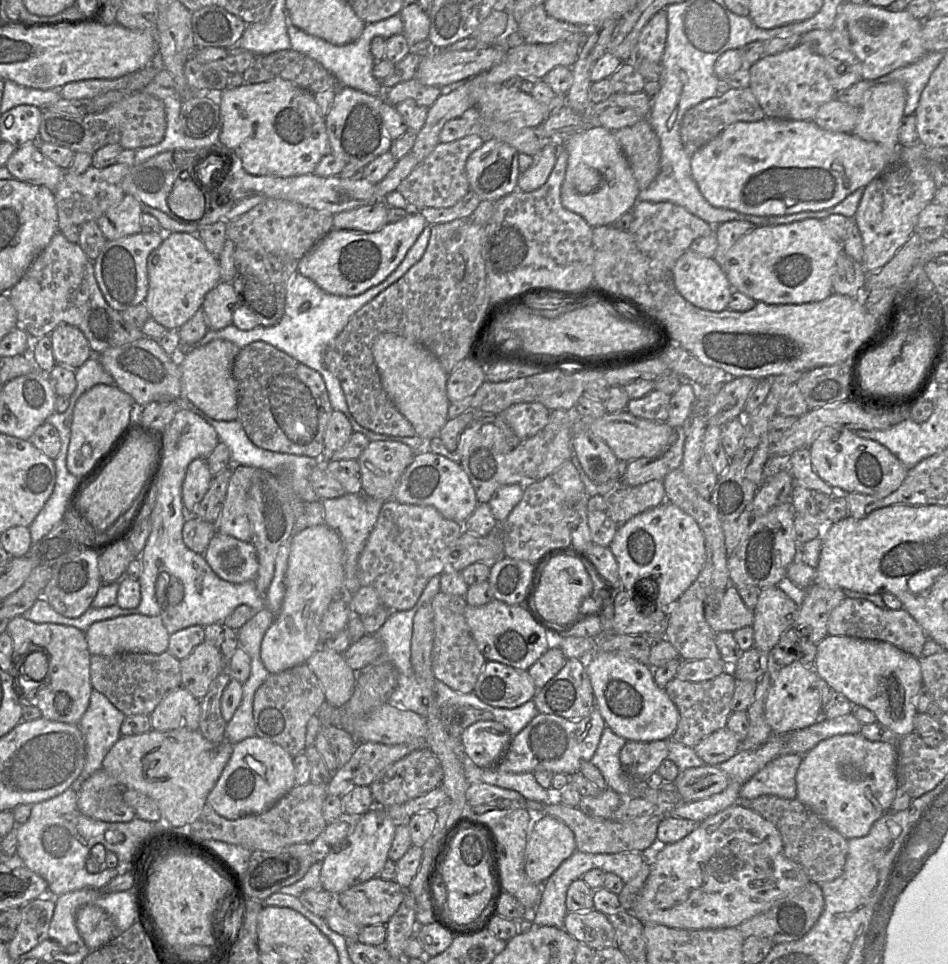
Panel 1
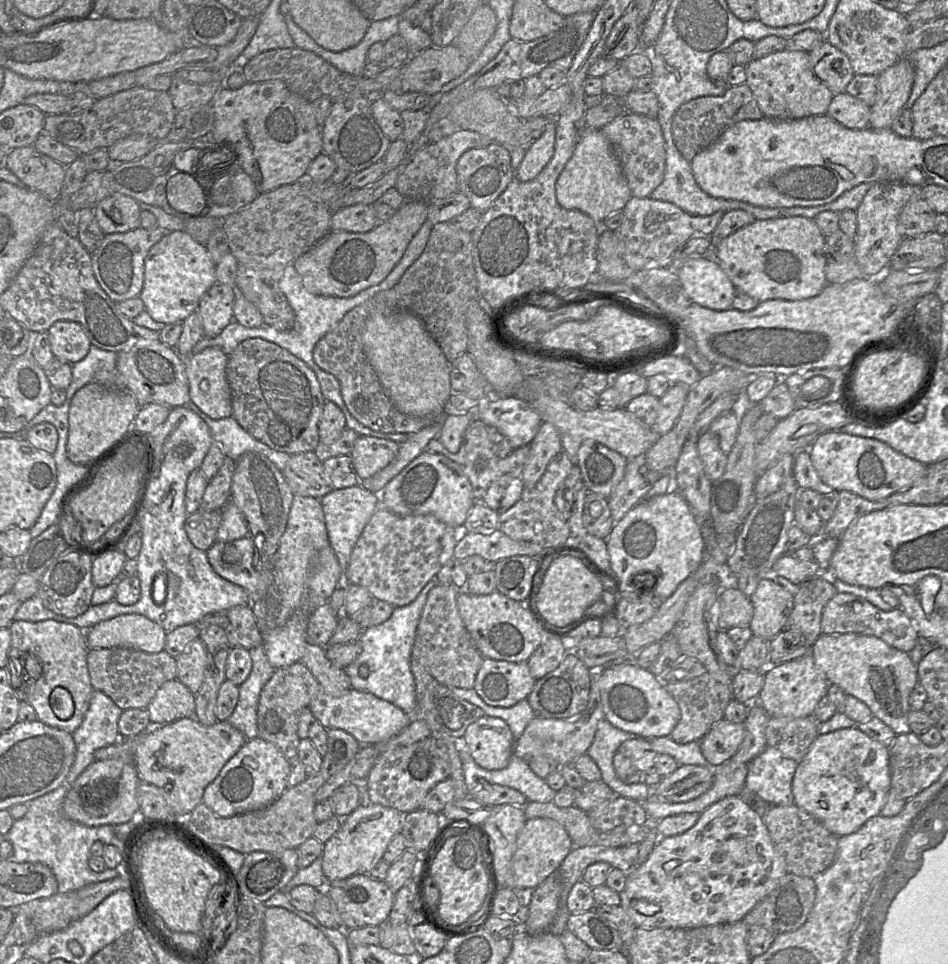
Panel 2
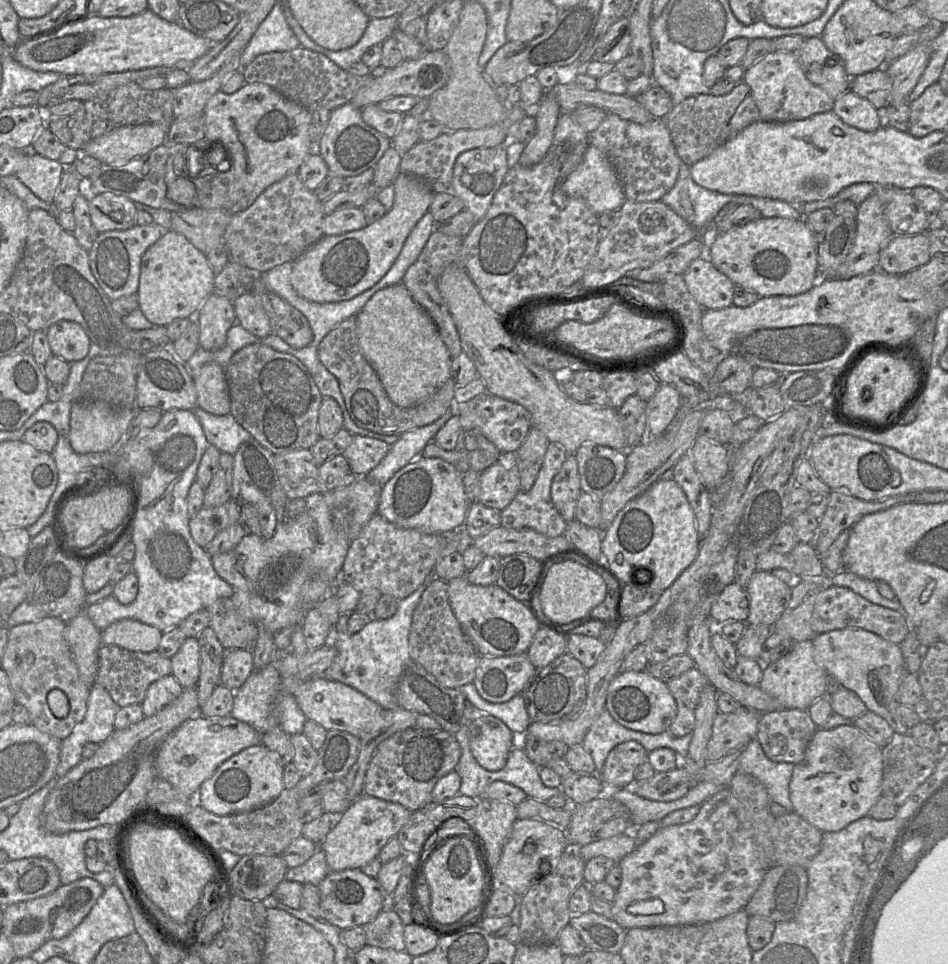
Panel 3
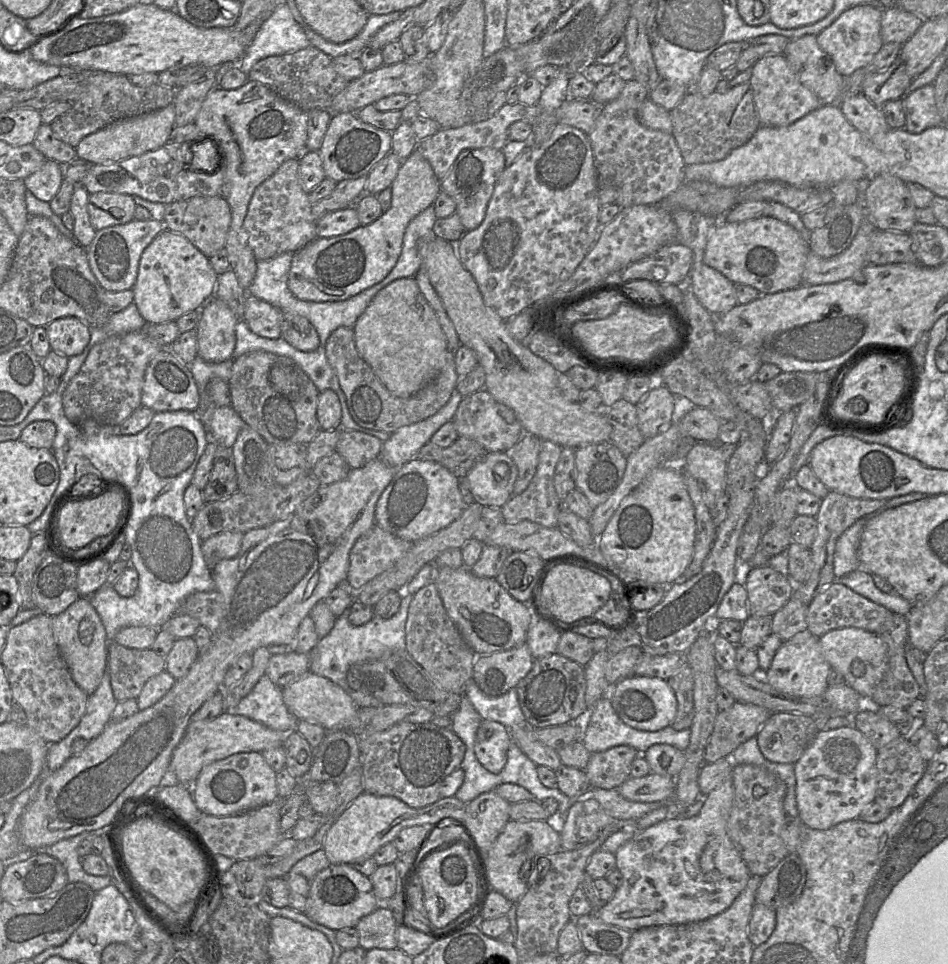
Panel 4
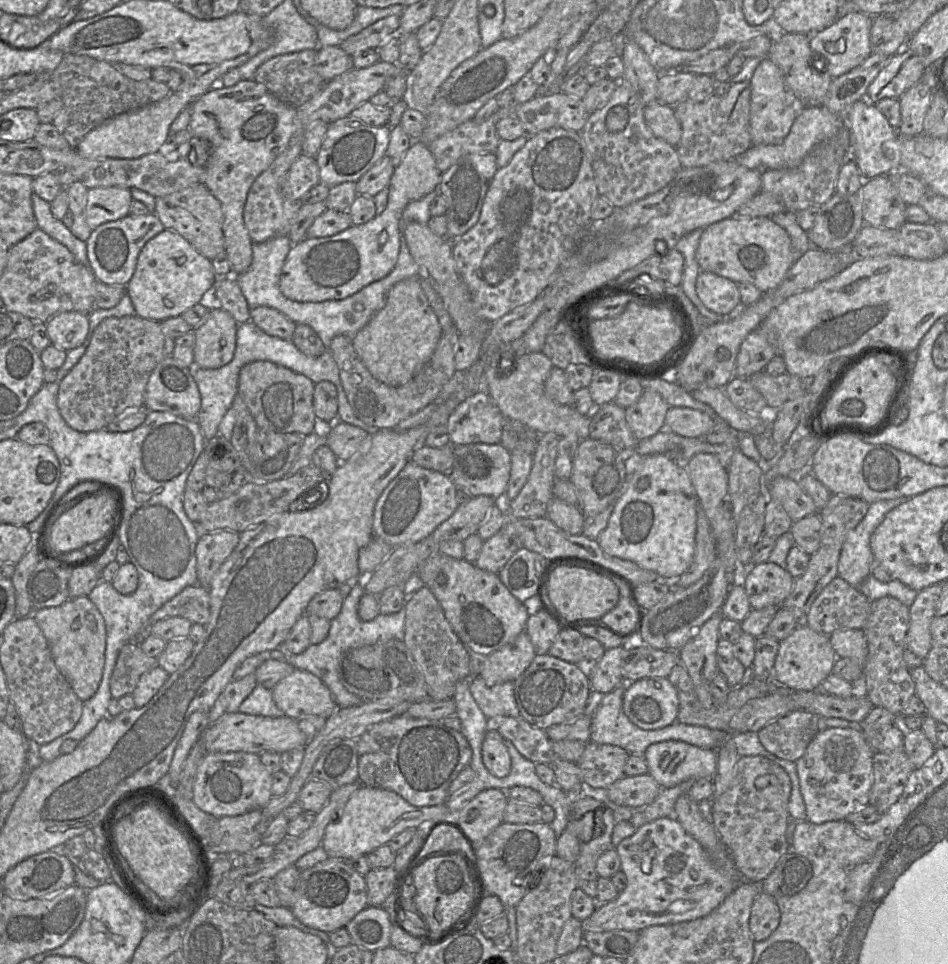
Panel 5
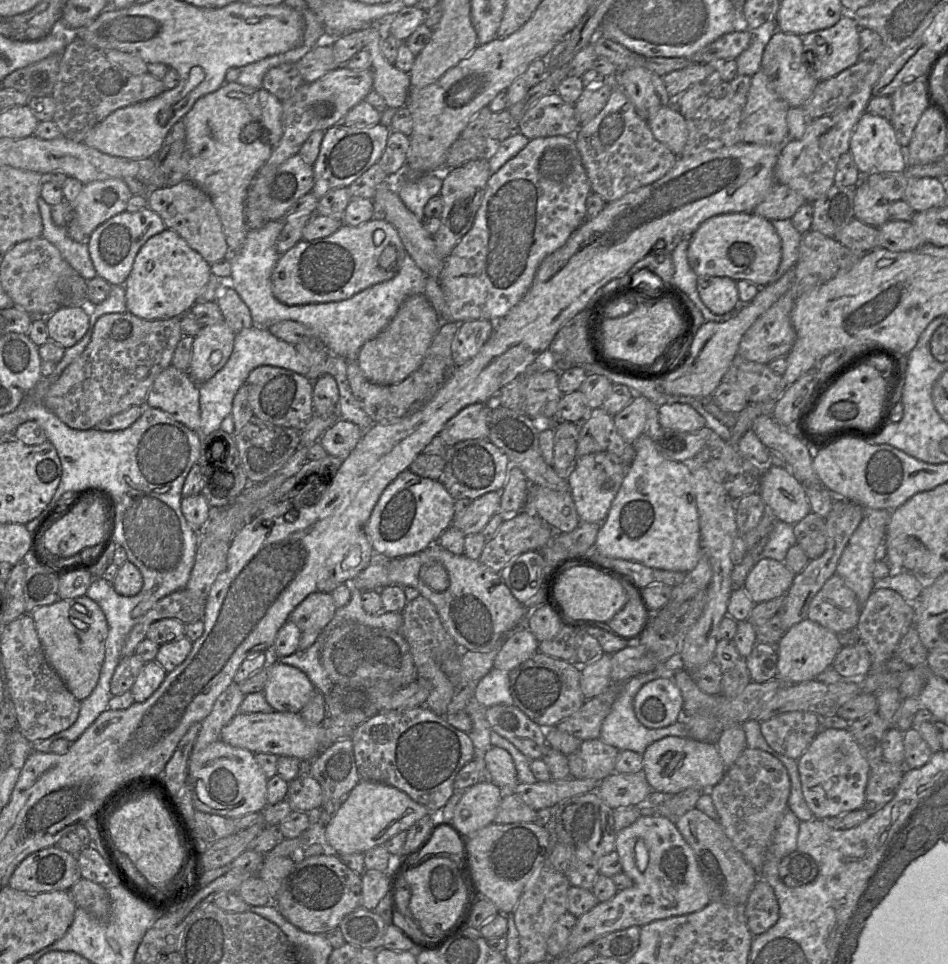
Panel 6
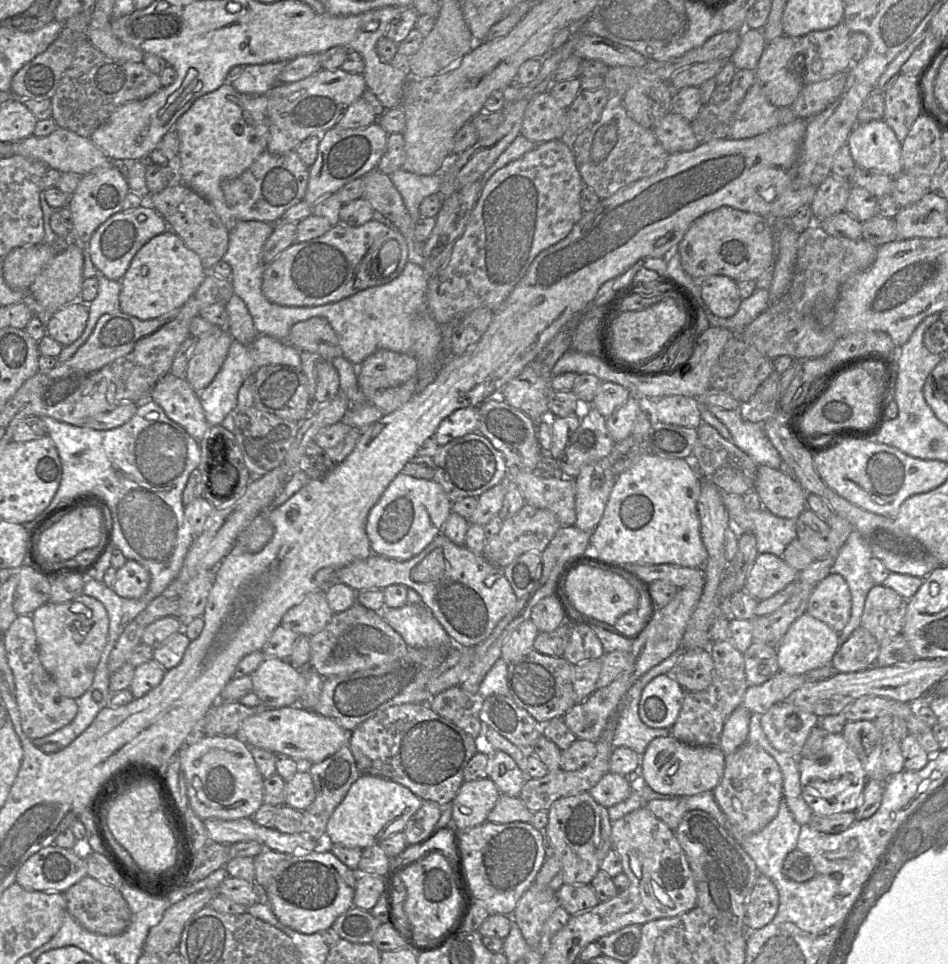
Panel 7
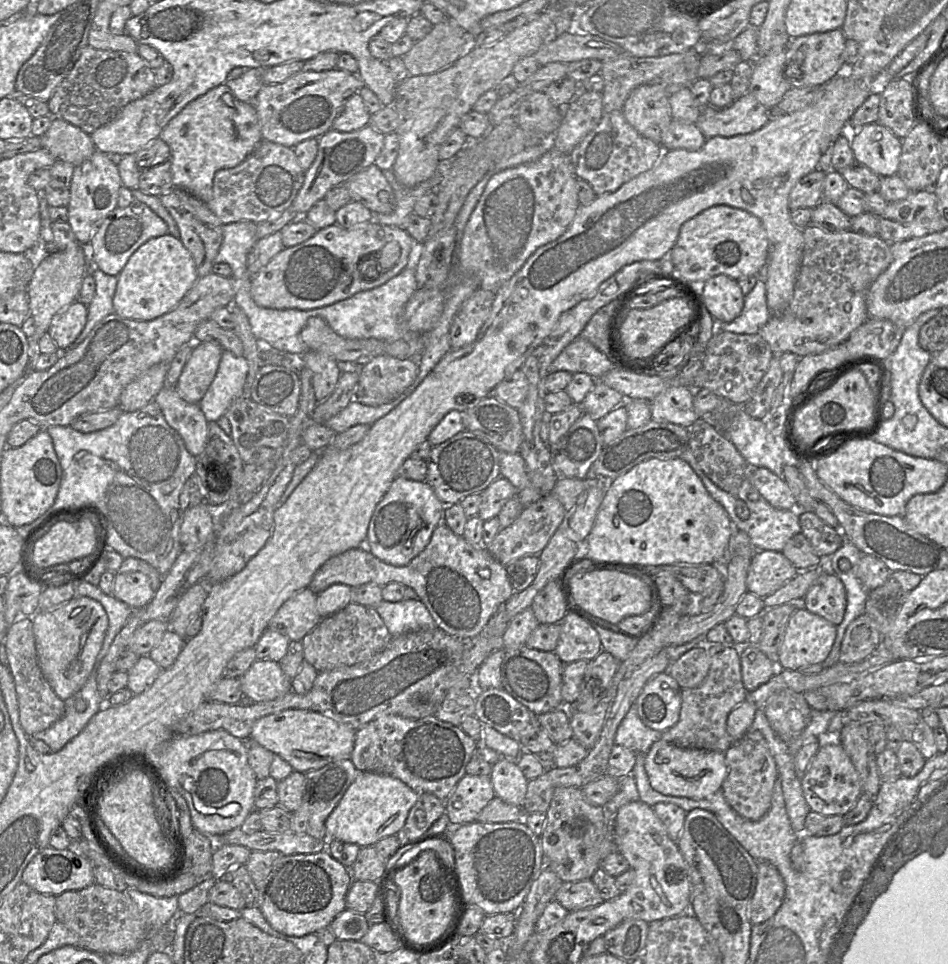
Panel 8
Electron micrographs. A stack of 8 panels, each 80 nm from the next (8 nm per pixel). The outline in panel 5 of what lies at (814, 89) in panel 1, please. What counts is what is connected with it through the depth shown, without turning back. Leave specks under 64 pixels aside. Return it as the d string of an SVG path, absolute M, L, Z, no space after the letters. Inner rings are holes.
M767 56L763 57L750 80L750 136L752 145L780 144L804 108L801 101L786 84L779 67Z

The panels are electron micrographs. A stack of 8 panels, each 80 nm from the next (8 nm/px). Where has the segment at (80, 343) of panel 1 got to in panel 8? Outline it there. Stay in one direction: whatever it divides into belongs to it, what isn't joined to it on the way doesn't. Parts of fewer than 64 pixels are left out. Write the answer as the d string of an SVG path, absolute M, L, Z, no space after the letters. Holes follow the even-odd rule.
M76 300L52 317L47 334L57 345L58 351L70 349L86 325L87 315L88 306Z

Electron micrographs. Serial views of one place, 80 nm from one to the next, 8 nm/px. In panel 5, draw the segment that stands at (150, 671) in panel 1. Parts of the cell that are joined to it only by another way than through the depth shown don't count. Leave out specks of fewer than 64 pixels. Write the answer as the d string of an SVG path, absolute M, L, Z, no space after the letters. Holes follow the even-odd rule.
M137 642L125 644L119 651L110 678L112 698L119 699L124 695L131 695L140 677L157 666L157 658L145 654Z

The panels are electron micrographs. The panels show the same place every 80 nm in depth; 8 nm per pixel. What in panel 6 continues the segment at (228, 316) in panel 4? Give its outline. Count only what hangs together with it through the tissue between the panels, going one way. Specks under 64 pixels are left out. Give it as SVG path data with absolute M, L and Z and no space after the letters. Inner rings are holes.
M222 321L201 328L194 337L189 374L197 385L212 378L228 361L235 333Z

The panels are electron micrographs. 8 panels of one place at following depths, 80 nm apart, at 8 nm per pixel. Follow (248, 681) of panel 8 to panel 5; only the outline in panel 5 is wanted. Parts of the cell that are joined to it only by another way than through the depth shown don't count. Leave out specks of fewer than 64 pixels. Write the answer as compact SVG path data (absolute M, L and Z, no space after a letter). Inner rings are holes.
M296 668L272 688L272 696L277 707L295 720L305 715L327 719L339 708L317 676Z

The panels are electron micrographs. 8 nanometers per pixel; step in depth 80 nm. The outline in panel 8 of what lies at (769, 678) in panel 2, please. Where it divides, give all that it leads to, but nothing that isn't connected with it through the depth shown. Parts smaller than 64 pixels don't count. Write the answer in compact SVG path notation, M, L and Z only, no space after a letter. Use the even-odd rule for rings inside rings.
M801 605L798 606L790 617L776 658L778 669L796 671L805 666L822 664L833 647L837 634L836 627L823 617L809 612Z

